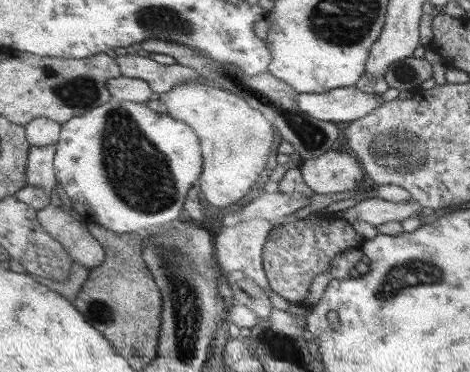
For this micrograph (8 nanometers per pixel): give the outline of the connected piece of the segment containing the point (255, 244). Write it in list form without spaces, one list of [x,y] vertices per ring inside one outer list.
[[[266,219],[239,221],[234,226],[226,228],[223,232],[216,235],[214,239],[215,258],[217,259],[217,264],[219,264],[219,272],[223,274],[222,281],[225,282],[225,278],[229,279],[229,274],[233,273],[233,271],[240,271],[244,276],[253,278],[267,293],[269,293],[269,295],[271,295],[273,305],[277,309],[288,311],[289,301],[272,290],[264,269],[264,249],[271,230],[273,230],[273,226],[271,226],[270,221]]]

